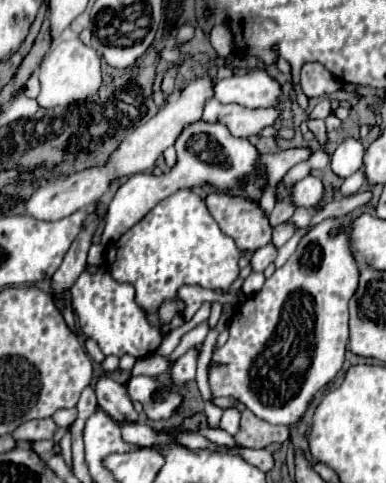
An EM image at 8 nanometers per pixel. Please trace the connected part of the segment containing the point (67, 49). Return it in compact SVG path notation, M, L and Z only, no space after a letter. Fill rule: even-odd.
M69 39L59 45L55 45L49 55L41 63L41 93L37 97L39 107L63 107L67 103L83 101L87 95L93 95L101 87L101 63L99 55L93 47L87 47L81 43L81 39Z

